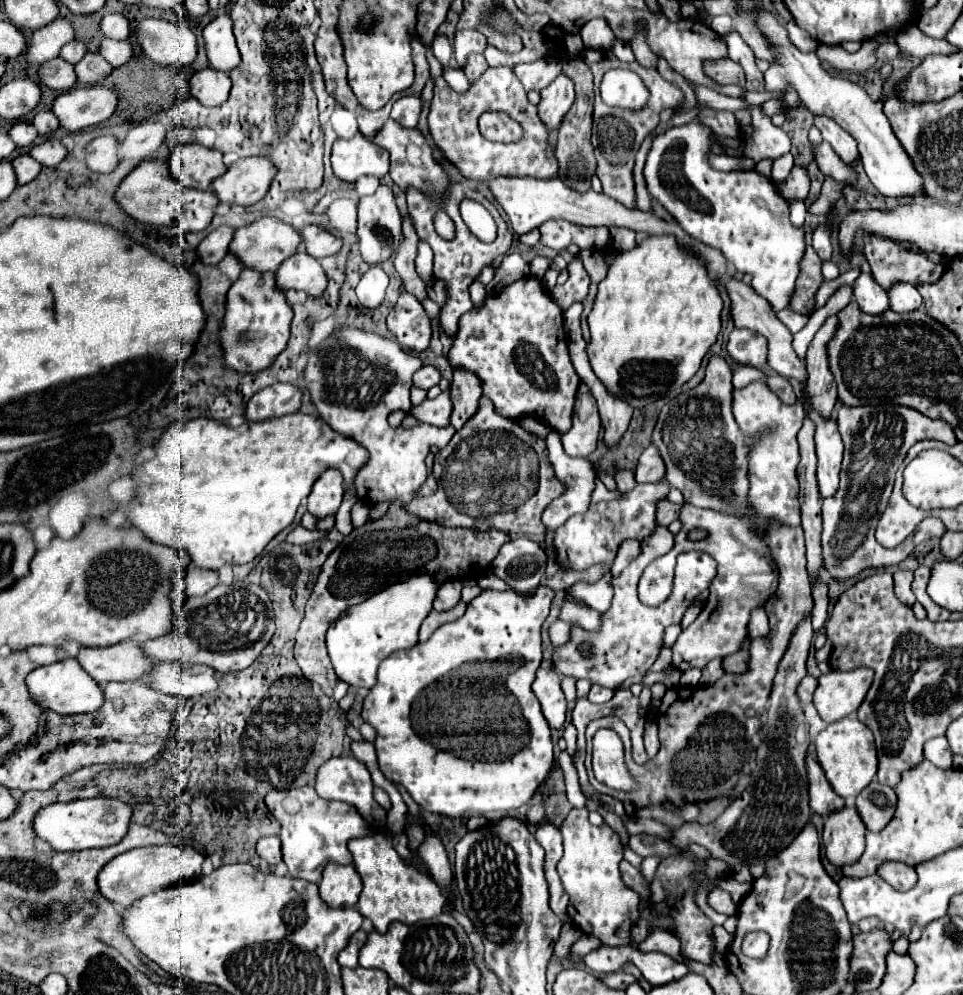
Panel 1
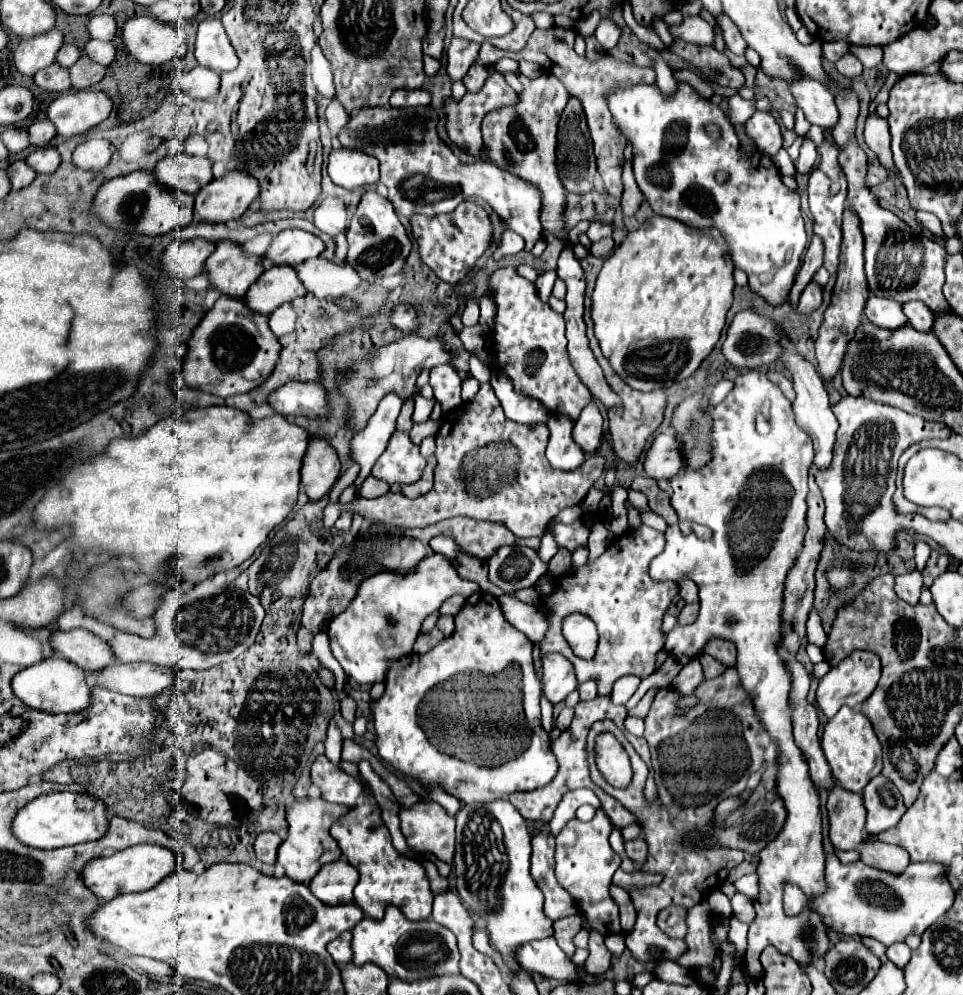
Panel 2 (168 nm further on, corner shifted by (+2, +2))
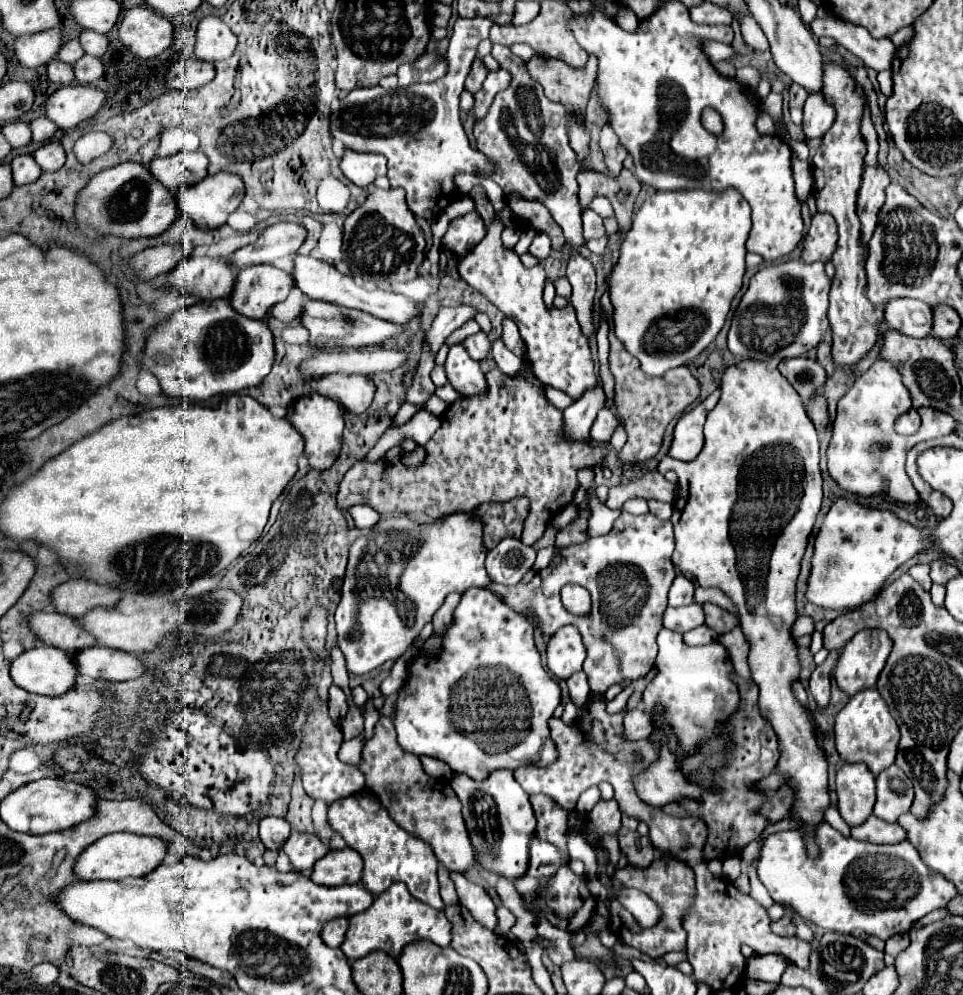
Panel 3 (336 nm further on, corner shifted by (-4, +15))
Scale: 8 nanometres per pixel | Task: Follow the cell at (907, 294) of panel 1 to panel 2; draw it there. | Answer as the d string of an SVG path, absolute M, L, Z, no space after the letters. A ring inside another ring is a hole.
M906 302L904 304L904 314L908 316L908 322L912 328L918 332L932 332L934 326L934 314L924 306L924 302Z

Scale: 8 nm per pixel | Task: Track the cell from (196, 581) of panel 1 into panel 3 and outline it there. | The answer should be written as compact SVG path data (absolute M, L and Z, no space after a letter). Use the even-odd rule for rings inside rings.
M66 581L52 591L52 605L58 613L66 613L74 619L84 617L96 605L110 607L122 599L122 589L110 589L110 585L94 585L92 581Z

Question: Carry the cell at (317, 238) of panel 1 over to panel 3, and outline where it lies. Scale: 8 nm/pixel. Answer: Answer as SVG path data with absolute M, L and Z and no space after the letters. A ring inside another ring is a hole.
M274 223L262 231L256 243L234 251L228 261L232 267L274 263L284 255L296 253L306 241L306 229L298 223Z

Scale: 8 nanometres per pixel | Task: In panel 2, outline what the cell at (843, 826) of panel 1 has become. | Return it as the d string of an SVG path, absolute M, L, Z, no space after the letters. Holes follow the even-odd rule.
M834 786L828 796L828 818L830 818L830 840L834 848L856 850L864 840L866 808L862 796L842 786Z

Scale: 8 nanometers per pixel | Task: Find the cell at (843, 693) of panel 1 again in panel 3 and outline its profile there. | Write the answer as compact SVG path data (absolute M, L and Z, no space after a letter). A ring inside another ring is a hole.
M864 629L856 633L840 651L840 657L834 667L834 681L840 691L852 697L862 689L874 687L890 655L890 649L892 641L880 629ZM872 635L876 635L878 639L878 649L872 649Z

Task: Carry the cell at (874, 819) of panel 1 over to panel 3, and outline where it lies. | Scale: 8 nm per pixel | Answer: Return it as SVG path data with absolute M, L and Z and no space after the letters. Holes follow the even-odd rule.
M890 765L876 777L876 795L878 799L874 805L874 815L888 823L896 823L896 819L910 809L914 789L904 771Z

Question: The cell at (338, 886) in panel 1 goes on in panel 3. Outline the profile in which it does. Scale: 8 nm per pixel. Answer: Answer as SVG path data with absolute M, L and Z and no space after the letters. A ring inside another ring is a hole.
M334 849L314 865L312 879L320 885L358 883L362 875L362 857L350 849Z

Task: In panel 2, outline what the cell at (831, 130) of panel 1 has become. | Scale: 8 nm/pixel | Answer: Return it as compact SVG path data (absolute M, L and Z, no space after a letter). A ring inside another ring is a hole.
M792 64L792 68L796 70L796 76L788 80L788 90L796 100L798 108L802 108L806 118L816 126L822 126L822 128L836 126L838 110L830 90L822 82L810 76L804 76L798 66Z

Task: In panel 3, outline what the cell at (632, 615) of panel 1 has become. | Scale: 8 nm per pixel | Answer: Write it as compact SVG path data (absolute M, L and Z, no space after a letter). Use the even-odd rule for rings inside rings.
M622 513L614 521L614 527L610 533L588 539L580 545L558 549L552 563L546 569L538 571L536 577L528 585L518 583L514 587L506 587L506 585L498 585L498 583L490 583L488 589L492 593L496 593L506 605L510 605L514 611L518 611L522 615L524 615L526 607L532 607L536 611L536 615L540 617L542 631L546 635L554 635L564 625L578 627L582 639L584 639L584 647L588 651L588 657L584 661L584 673L588 675L590 691L604 693L614 683L628 687L632 681L638 681L640 677L644 677L650 671L650 667L654 665L654 657L658 655L656 635L662 629L662 615L666 611L666 593L670 589L670 581L674 581L674 577L676 577L676 569L670 561L672 551L674 551L674 531L672 531L670 521L662 521L662 519L654 517L652 513L638 515L638 517L630 515L630 513ZM568 583L582 585L584 589L590 591L590 595L592 595L592 615L590 617L578 617L564 609L564 605L560 601L560 589Z

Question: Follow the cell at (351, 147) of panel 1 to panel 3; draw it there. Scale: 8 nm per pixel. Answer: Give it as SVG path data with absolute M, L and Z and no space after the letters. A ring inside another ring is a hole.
M346 149L340 161L342 173L358 187L366 189L374 183L376 177L386 175L386 157L376 153L358 153L354 149Z

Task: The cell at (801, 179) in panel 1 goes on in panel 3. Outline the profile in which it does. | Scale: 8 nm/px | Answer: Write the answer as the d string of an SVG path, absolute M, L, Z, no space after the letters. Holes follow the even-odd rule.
M822 93L816 95L808 95L806 103L804 103L804 135L806 139L820 139L834 121L834 109L830 105L826 105L826 99Z

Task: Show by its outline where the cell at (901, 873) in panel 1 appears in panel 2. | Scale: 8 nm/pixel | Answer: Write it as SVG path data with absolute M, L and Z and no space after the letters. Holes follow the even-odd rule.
M864 840L860 846L860 860L866 862L868 866L876 866L880 870L888 870L896 874L900 874L900 870L904 870L910 864L910 856L902 846L886 844L880 840L872 840L872 842Z

